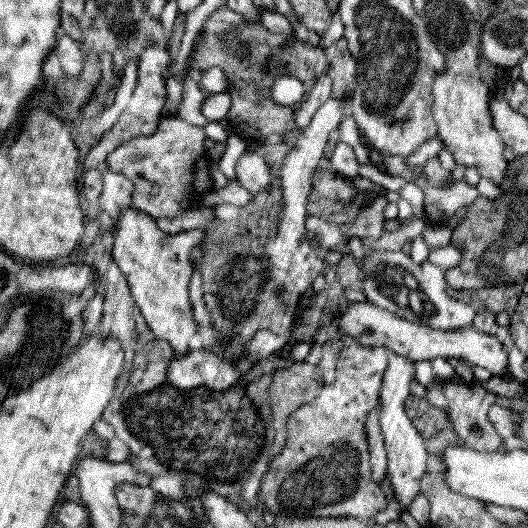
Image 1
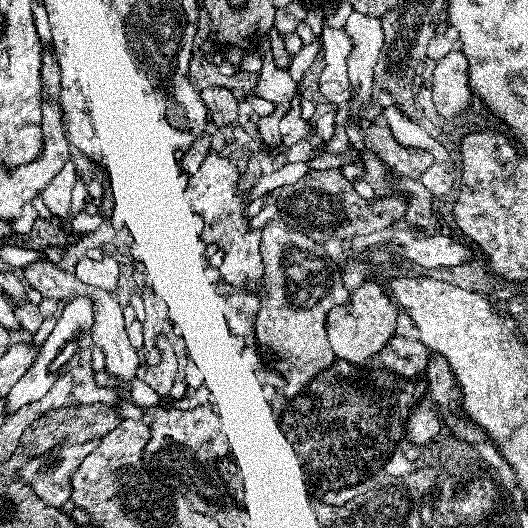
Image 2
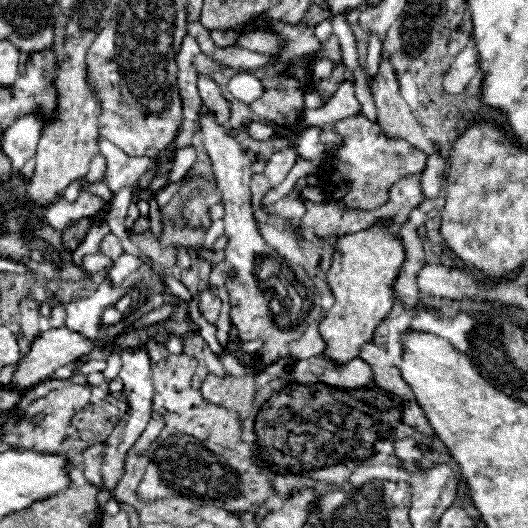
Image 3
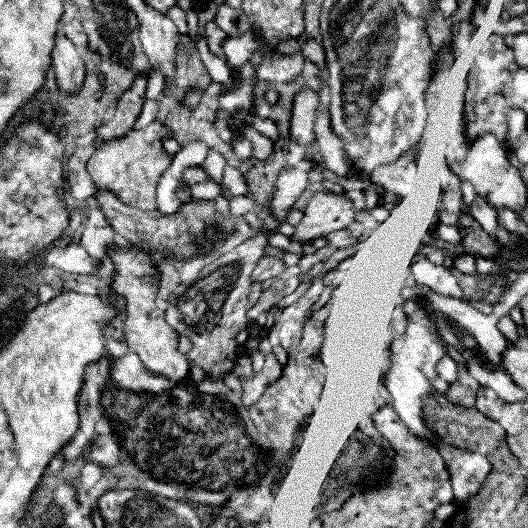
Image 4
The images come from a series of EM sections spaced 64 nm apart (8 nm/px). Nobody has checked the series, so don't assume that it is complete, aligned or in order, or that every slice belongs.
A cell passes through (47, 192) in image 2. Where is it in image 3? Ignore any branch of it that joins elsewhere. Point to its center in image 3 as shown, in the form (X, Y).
(97, 170)

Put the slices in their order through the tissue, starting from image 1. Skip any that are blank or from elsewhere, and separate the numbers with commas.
1, 3, 4, 2

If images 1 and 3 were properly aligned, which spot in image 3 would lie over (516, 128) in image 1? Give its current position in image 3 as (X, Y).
(26, 130)

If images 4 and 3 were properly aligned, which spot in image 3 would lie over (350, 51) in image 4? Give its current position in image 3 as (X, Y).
(154, 52)

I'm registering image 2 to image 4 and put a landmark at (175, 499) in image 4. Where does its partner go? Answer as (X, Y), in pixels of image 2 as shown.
(367, 493)

